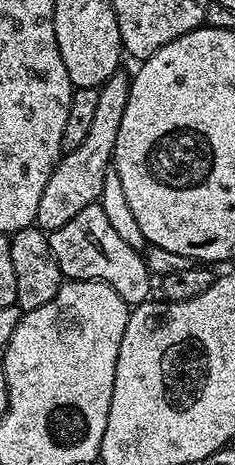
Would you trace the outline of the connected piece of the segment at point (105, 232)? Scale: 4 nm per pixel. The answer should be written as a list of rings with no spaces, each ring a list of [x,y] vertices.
[[[94,204],[83,208],[83,212],[78,212],[71,220],[67,220],[67,224],[63,224],[63,228],[52,231],[49,234],[49,243],[51,244],[51,252],[55,256],[55,260],[61,269],[61,277],[65,280],[75,282],[102,282],[111,288],[115,288],[115,292],[119,292],[119,296],[132,308],[138,306],[140,302],[150,301],[152,292],[155,290],[155,282],[149,273],[144,257],[135,248],[131,248],[131,244],[119,236],[119,232],[115,232],[115,227],[107,220],[106,213],[100,204]]]

